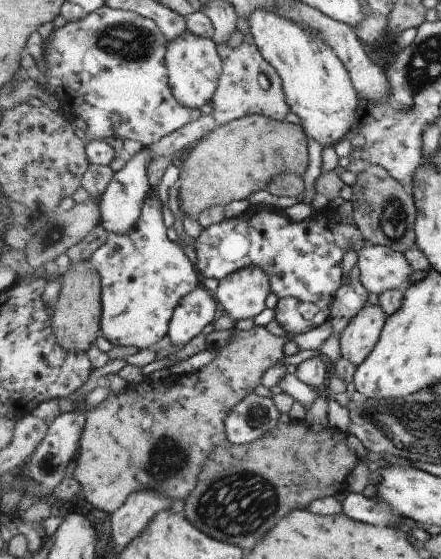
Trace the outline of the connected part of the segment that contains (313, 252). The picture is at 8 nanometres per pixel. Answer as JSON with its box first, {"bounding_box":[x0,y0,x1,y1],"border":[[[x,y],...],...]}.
{"bounding_box":[196,202,368,337],"border":[[[330,202],[328,205],[322,209],[318,210],[319,214],[310,215],[302,222],[292,221],[290,217],[286,217],[282,211],[277,211],[274,208],[264,207],[264,205],[252,205],[247,211],[236,217],[234,219],[225,219],[221,223],[213,224],[211,227],[208,227],[200,233],[199,237],[196,239],[196,255],[198,257],[197,267],[198,271],[202,278],[215,278],[217,280],[222,280],[228,278],[230,275],[233,275],[235,272],[246,270],[247,268],[257,266],[263,270],[263,273],[268,277],[271,291],[278,298],[277,307],[275,311],[275,320],[280,324],[280,327],[286,331],[290,337],[296,337],[299,334],[307,333],[308,331],[314,330],[315,328],[321,327],[328,319],[330,319],[331,314],[333,313],[333,304],[337,298],[338,291],[341,289],[341,286],[346,281],[346,274],[344,274],[344,269],[342,269],[342,261],[344,261],[344,253],[350,251],[350,249],[355,251],[360,251],[364,246],[368,244],[368,241],[365,239],[365,235],[358,228],[358,225],[355,221],[355,218],[352,216],[343,216],[340,212],[332,209]]]}

